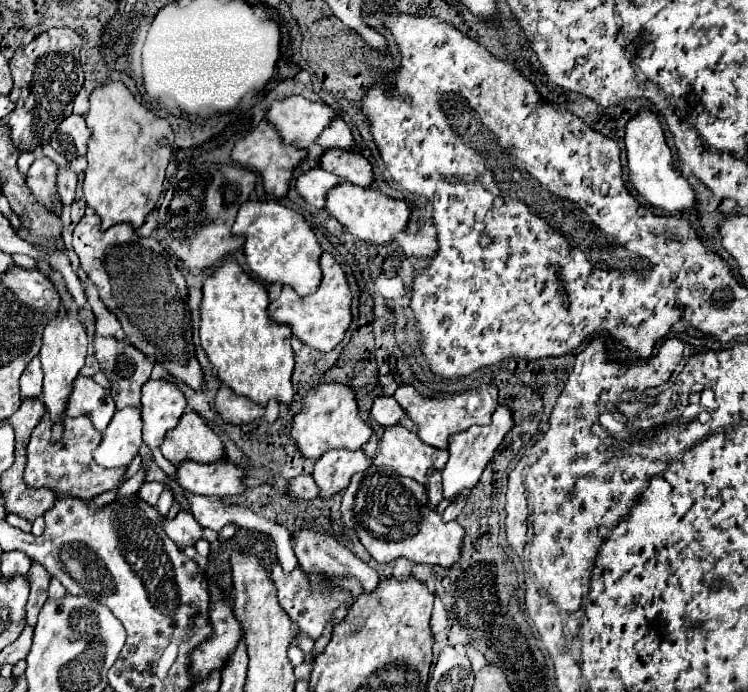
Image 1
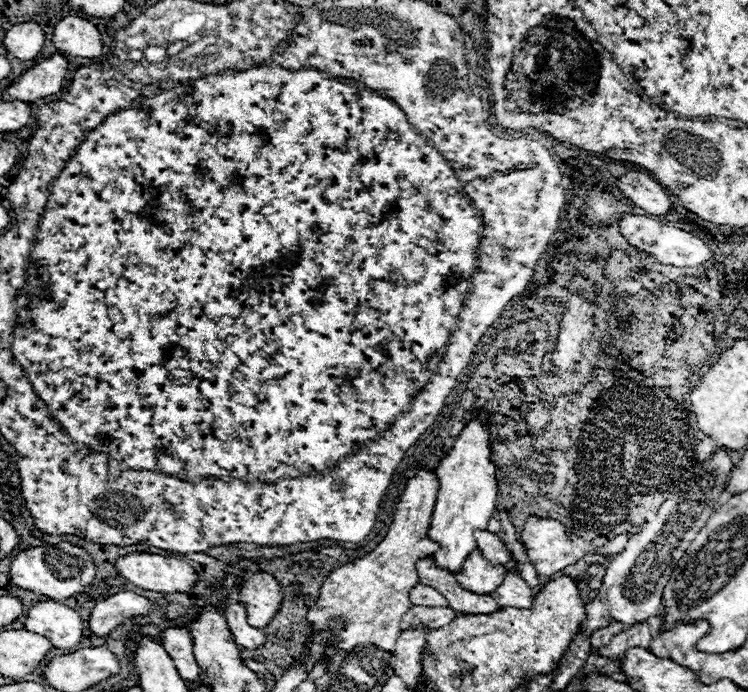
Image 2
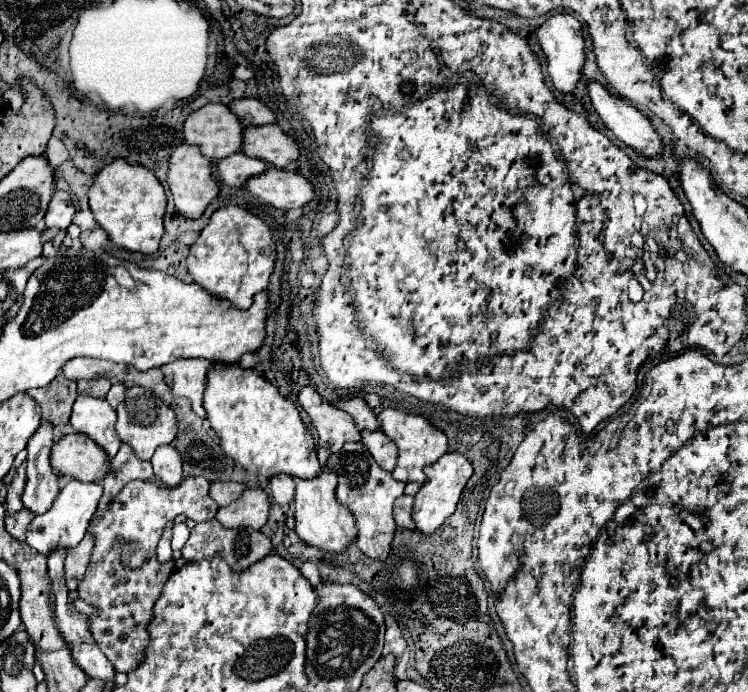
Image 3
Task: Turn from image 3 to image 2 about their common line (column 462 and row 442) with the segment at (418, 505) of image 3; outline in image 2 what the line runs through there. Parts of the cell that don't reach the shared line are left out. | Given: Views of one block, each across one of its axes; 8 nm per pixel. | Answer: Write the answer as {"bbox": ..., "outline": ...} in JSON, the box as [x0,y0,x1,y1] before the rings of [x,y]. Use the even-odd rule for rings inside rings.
{"bbox":[428,418,496,574],"outline":[[[480,418],[468,422],[468,426],[460,432],[454,448],[436,468],[436,476],[440,482],[436,506],[432,512],[432,522],[428,530],[428,538],[438,542],[438,550],[434,554],[434,562],[438,568],[448,570],[450,574],[460,572],[464,558],[476,550],[474,532],[486,530],[488,520],[494,514],[496,506],[496,466],[490,462],[488,450],[488,432],[482,428]]]}

